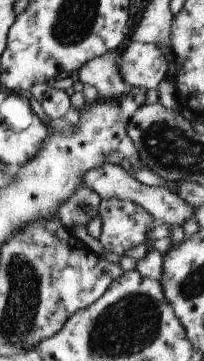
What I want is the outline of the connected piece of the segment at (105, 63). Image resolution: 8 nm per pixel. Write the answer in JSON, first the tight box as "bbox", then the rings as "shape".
{"bbox":[77,48,131,101],"shape":[[[121,48],[112,52],[94,57],[86,61],[77,71],[77,80],[82,84],[88,84],[96,90],[98,98],[118,101],[127,96],[131,88],[120,76],[117,59],[120,57]]]}

